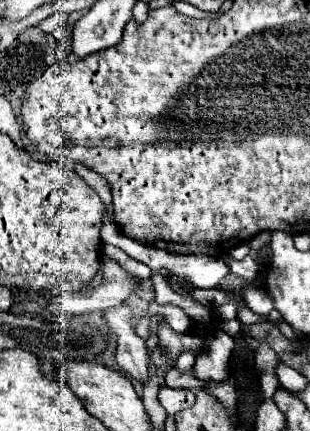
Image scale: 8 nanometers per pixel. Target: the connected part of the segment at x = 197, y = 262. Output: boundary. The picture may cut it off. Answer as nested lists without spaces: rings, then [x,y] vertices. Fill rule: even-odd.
[[[105,215],[103,217],[103,229],[101,229],[101,241],[103,243],[109,243],[109,245],[115,245],[119,249],[123,249],[129,257],[149,265],[153,271],[159,271],[159,269],[169,269],[171,273],[175,273],[177,277],[181,279],[187,279],[191,281],[195,287],[199,289],[213,289],[219,285],[219,281],[229,273],[229,267],[223,259],[215,259],[215,257],[207,257],[207,255],[191,255],[191,253],[173,253],[173,251],[161,251],[161,249],[155,249],[153,245],[145,245],[145,243],[139,243],[131,237],[125,237],[119,229],[115,229],[113,221]]]

